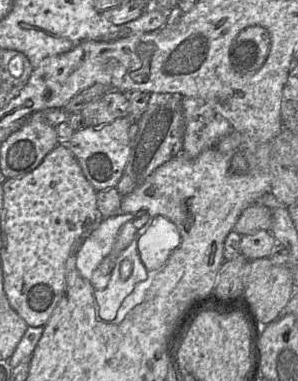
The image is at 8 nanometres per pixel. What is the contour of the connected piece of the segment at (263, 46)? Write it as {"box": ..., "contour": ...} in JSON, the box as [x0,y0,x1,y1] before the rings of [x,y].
{"box":[230,26,271,76],"contour":[[[251,26],[241,31],[230,49],[233,68],[243,76],[255,74],[265,63],[271,47],[270,34],[264,27]]]}

